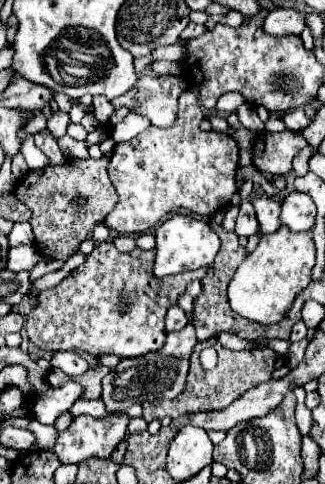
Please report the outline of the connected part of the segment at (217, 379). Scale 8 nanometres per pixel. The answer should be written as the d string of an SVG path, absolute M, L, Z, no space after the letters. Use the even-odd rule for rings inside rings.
M213 340L211 346L215 346L219 354L219 362L213 370L203 370L201 364L197 362L197 350L191 354L191 366L189 366L189 376L187 376L187 386L185 394L181 398L175 398L173 402L169 400L157 400L157 402L143 402L143 418L147 422L151 420L161 420L165 416L169 418L179 418L183 414L193 414L193 412L207 412L207 410L221 410L229 406L233 400L237 400L243 392L249 388L269 382L271 374L277 367L277 354L271 348L261 348L261 350L243 350L243 352L231 352L219 344L219 340Z

